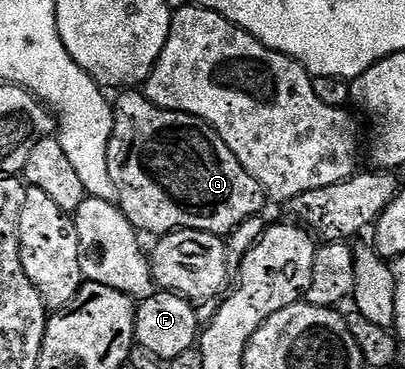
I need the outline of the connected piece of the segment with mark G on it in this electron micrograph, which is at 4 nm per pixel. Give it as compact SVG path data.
M130 88L113 103L114 131L108 144L108 173L116 184L117 205L128 216L135 230L161 236L173 230L203 230L209 234L229 236L248 216L263 213L262 186L232 156L232 148L206 122L196 116L165 110L152 104L145 93Z

